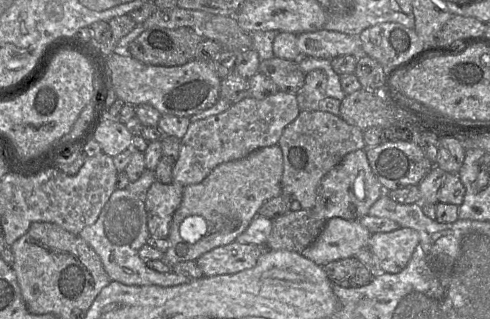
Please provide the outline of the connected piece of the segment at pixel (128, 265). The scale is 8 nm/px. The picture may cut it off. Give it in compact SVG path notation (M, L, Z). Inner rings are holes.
M127 188L116 189L103 207L96 222L85 227L78 236L99 256L111 281L130 286L158 285L169 287L193 280L172 270L166 273L157 272L150 269L145 260L140 258L138 252L150 237L144 195L136 195Z

